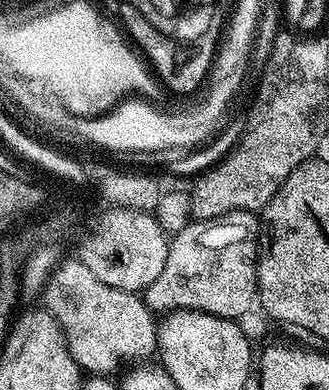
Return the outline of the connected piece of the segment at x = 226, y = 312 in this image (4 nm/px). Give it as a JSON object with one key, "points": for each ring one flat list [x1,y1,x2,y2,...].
{"points":[[232,212,226,214,225,217,216,217,213,221,195,221,190,220,187,225,179,230,178,233,172,234,169,242,169,250,167,251,166,263,159,277,155,279,153,285,144,290,143,300,150,309,154,311,172,311,175,309,198,309,201,313,210,313,216,317,227,317,230,319,241,319,241,316,248,311,252,305,258,300,257,292,257,263,259,260,259,245,257,249,257,233,252,229,252,216,246,215,244,212]]}

